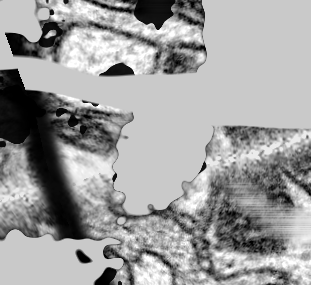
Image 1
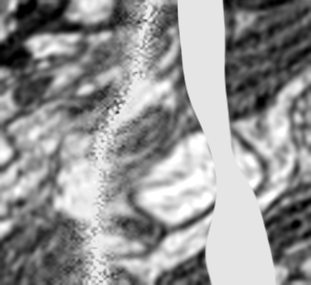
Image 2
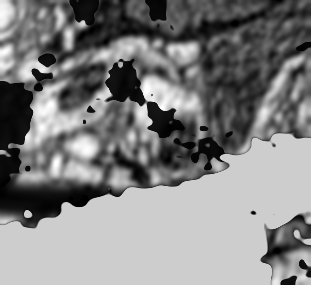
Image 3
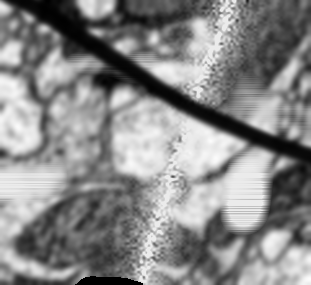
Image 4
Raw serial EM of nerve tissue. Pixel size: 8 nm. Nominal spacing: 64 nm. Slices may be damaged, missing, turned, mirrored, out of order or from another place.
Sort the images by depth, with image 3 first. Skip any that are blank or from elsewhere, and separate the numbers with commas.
3, 4, 2, 1

